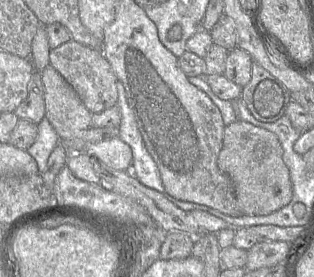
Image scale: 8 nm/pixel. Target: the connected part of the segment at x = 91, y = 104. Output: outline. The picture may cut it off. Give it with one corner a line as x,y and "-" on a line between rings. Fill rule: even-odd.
73,39
51,49
50,65
71,85
86,108
97,114
117,105
117,76
102,50
96,50

